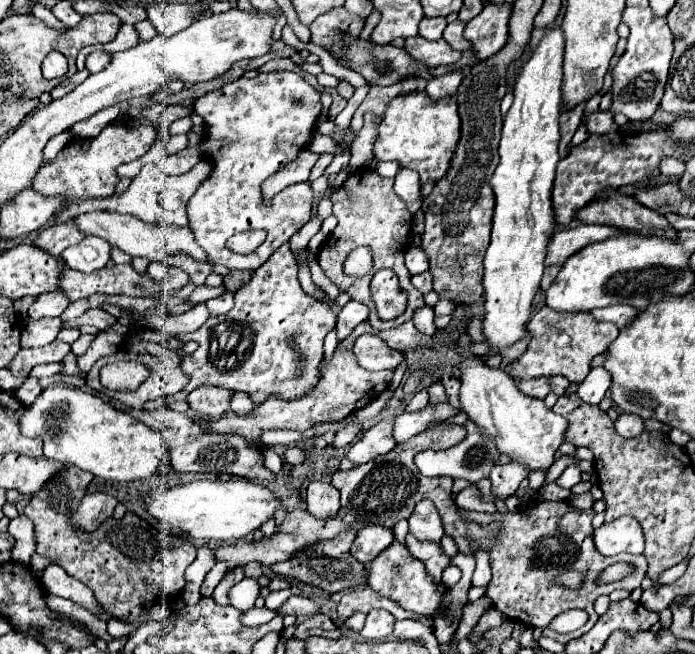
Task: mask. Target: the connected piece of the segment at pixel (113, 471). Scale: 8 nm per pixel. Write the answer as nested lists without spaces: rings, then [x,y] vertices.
[[[52,386],[44,390],[38,400],[28,408],[28,412],[22,416],[22,432],[26,436],[42,436],[44,440],[44,456],[58,460],[60,464],[72,464],[86,472],[92,472],[98,478],[104,480],[140,480],[148,478],[156,472],[160,460],[168,454],[166,438],[146,424],[134,420],[132,416],[126,416],[124,412],[114,410],[110,404],[106,404],[102,398],[94,394],[86,394],[80,388],[66,388],[66,386]]]

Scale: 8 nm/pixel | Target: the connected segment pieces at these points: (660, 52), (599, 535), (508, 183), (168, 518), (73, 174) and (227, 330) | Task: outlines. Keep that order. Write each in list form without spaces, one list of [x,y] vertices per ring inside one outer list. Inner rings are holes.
[[[632,8],[624,10],[622,22],[630,26],[628,46],[624,56],[612,68],[612,114],[624,114],[628,120],[650,120],[664,96],[664,86],[668,80],[668,68],[674,52],[674,38],[664,18],[658,18],[650,8]]]
[[[622,516],[610,524],[602,524],[594,530],[594,544],[600,554],[616,556],[620,552],[642,554],[644,552],[644,534],[638,520]]]
[[[548,28],[548,32],[542,36],[538,48],[532,52],[530,60],[524,64],[520,70],[516,84],[514,84],[514,104],[510,106],[506,118],[504,118],[504,128],[502,128],[502,140],[500,140],[500,164],[490,180],[494,194],[496,194],[496,212],[494,212],[494,222],[492,222],[492,240],[484,256],[484,276],[482,276],[482,286],[484,286],[484,322],[482,322],[482,332],[486,342],[490,344],[492,350],[502,350],[518,340],[526,338],[528,330],[526,324],[530,320],[530,310],[532,310],[532,300],[536,292],[540,290],[540,280],[544,272],[544,256],[546,256],[546,244],[556,228],[554,220],[554,210],[552,210],[552,182],[554,182],[554,172],[556,164],[560,160],[558,156],[558,140],[560,140],[560,130],[558,130],[558,118],[560,118],[560,84],[562,84],[562,58],[564,58],[564,32],[562,28]]]
[[[194,480],[178,486],[158,486],[144,498],[146,510],[168,526],[174,534],[186,534],[194,540],[240,540],[258,530],[280,508],[280,498],[252,480]]]
[[[110,122],[96,138],[70,140],[70,144],[66,144],[58,154],[56,162],[38,170],[32,180],[32,188],[42,196],[64,196],[68,200],[110,198],[114,194],[114,184],[120,180],[116,168],[144,156],[154,144],[154,138],[156,128],[152,124]]]
[[[284,244],[262,268],[254,270],[250,284],[246,284],[242,292],[236,292],[236,304],[228,314],[208,318],[208,322],[192,334],[176,336],[182,342],[198,342],[198,350],[180,362],[180,368],[190,376],[190,384],[176,394],[176,400],[186,400],[186,396],[202,384],[244,390],[256,404],[270,396],[296,400],[318,384],[324,336],[334,324],[332,308],[300,288],[294,254],[290,246]],[[288,338],[294,338],[302,352],[306,352],[306,372],[302,372],[300,378],[294,376],[294,348],[288,344]]]

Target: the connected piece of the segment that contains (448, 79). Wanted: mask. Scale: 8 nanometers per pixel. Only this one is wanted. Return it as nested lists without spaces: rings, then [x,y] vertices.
[[[448,72],[444,76],[438,76],[438,78],[430,78],[426,82],[426,92],[430,98],[434,100],[440,100],[440,98],[446,98],[446,96],[456,96],[456,90],[462,82],[462,74],[460,72]]]

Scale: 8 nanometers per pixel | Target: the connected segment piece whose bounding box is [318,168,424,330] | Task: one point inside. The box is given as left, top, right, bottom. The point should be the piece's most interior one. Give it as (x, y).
(369, 214)

